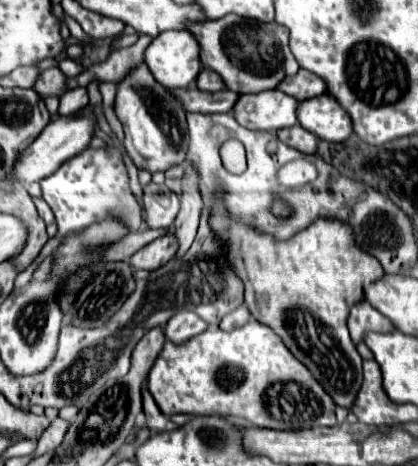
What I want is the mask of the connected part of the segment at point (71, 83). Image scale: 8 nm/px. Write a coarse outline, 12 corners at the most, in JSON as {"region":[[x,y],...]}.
{"region":[[150,36],[68,78],[68,90],[92,80],[120,84],[142,64]]}

